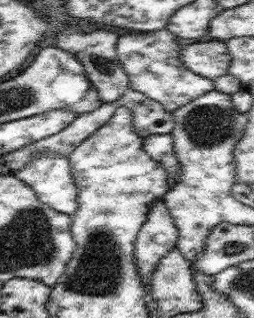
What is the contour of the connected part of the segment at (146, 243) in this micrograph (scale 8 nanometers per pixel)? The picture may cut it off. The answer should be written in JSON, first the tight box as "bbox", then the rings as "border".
{"bbox":[134,200,179,288],"border":[[[155,200],[150,207],[147,221],[141,227],[135,242],[134,261],[138,274],[149,288],[149,275],[157,262],[177,245],[179,231],[165,202]]]}

